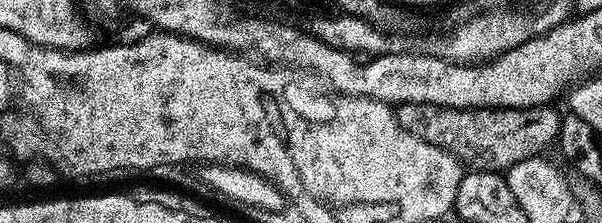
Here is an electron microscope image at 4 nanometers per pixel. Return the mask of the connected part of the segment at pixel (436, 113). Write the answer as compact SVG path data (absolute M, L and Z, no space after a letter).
M405 103L395 109L397 123L409 135L447 149L468 162L479 161L483 171L506 171L527 157L538 157L559 134L561 113L555 107L538 109L450 109L429 103Z

